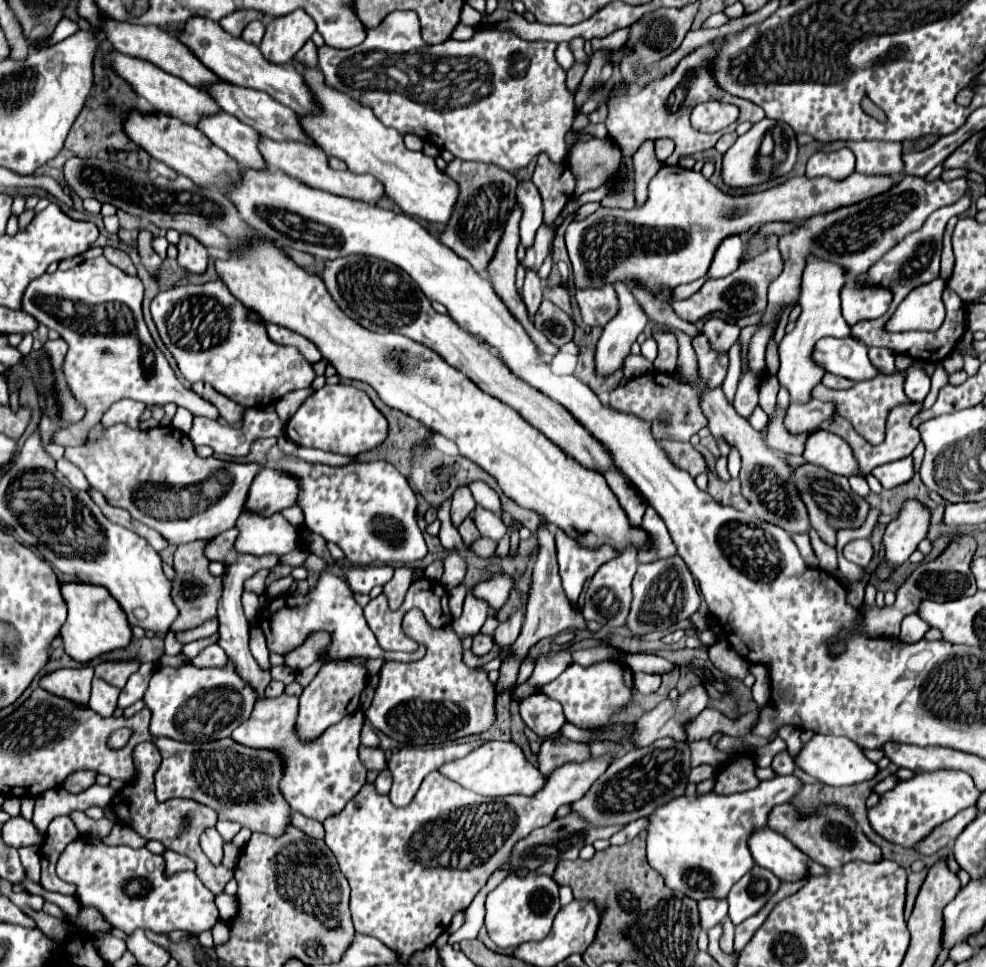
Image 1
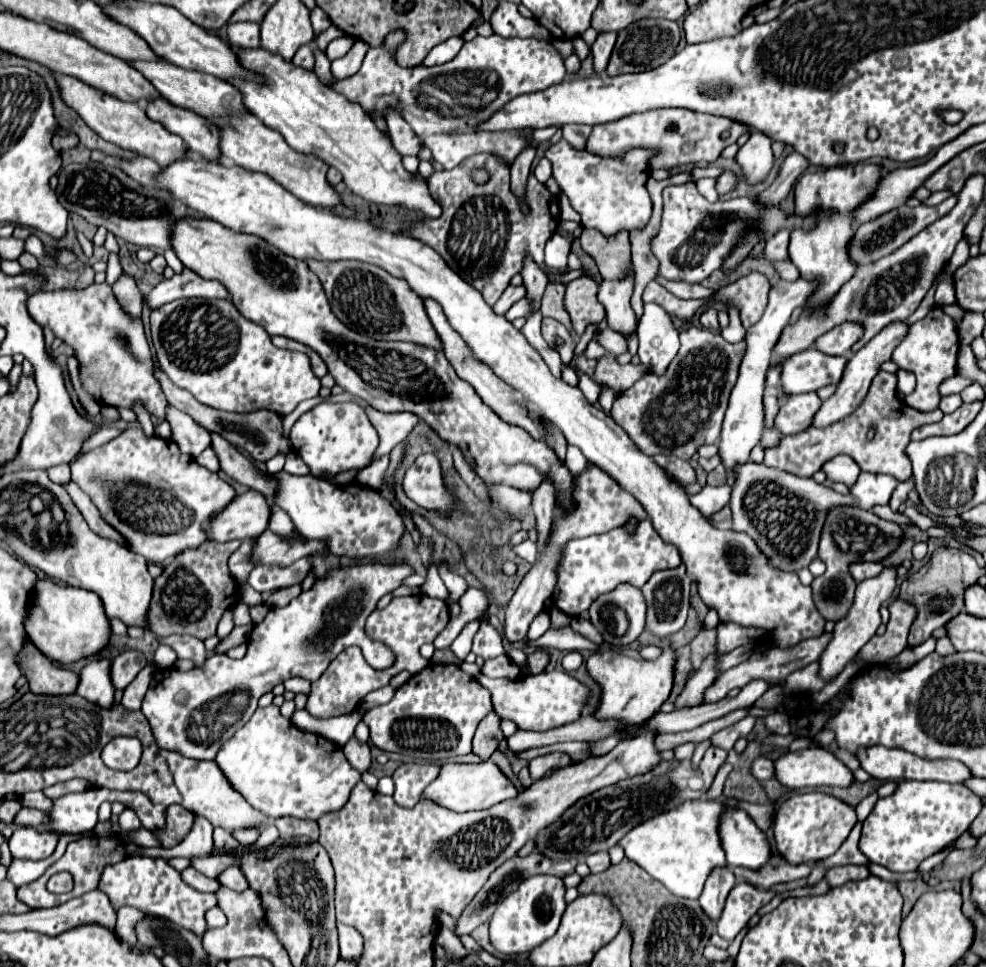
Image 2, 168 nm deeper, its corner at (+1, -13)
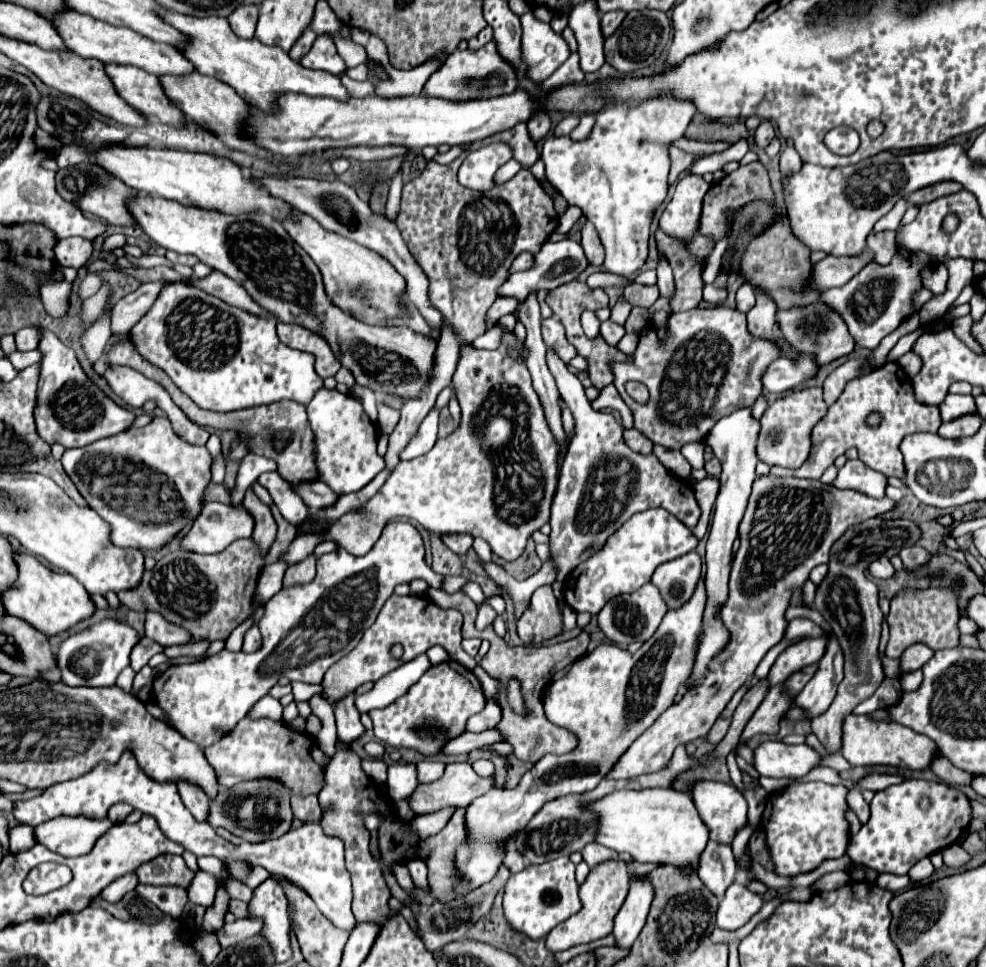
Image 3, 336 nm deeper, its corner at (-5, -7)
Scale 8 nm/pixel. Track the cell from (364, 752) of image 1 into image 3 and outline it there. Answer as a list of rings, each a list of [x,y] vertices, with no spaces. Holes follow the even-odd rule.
[[[348,694],[334,702],[334,716],[338,726],[338,736],[344,742],[352,742],[364,734],[364,726],[360,722],[360,712],[354,706],[354,694]]]

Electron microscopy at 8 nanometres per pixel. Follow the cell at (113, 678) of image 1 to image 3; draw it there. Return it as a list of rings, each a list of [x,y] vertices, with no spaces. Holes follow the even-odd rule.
[[[142,638],[136,646],[134,646],[134,650],[132,650],[132,656],[130,656],[130,666],[132,666],[132,670],[134,672],[138,672],[140,668],[144,668],[146,664],[148,664],[148,660],[152,658],[152,654],[158,654],[158,652],[162,652],[164,650],[164,646],[160,646],[158,642],[154,642],[154,640],[148,640],[148,638]]]

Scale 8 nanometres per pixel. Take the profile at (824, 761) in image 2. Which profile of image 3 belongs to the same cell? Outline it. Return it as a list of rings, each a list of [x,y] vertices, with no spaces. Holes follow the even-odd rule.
[[[766,740],[754,748],[752,766],[760,776],[802,778],[818,766],[820,756],[806,744],[788,746],[780,740]]]

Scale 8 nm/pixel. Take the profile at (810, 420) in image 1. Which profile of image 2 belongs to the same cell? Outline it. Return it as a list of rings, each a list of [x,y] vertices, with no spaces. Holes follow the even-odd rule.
[[[902,320],[892,322],[878,336],[874,336],[856,356],[852,354],[850,360],[848,360],[848,364],[846,364],[846,372],[844,372],[838,388],[836,388],[836,394],[820,406],[820,410],[814,414],[810,426],[814,426],[814,428],[826,428],[826,426],[830,426],[834,422],[840,422],[844,416],[850,416],[864,402],[864,398],[868,394],[868,388],[870,388],[874,376],[880,372],[880,366],[886,360],[890,360],[894,348],[904,340],[904,336],[908,334],[908,330],[910,330],[910,326],[906,322],[902,322]]]

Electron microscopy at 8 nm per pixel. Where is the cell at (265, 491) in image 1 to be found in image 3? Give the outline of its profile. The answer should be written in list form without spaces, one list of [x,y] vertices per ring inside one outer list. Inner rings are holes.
[[[208,502],[192,528],[180,538],[180,548],[186,552],[214,554],[224,550],[238,538],[250,538],[254,532],[254,518],[244,506]]]

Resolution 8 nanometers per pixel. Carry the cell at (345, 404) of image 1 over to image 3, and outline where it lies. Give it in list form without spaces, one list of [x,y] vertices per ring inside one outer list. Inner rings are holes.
[[[322,386],[306,408],[312,432],[316,436],[316,468],[320,472],[320,480],[332,486],[332,490],[338,494],[356,492],[386,468],[384,458],[376,452],[376,426],[354,396]]]

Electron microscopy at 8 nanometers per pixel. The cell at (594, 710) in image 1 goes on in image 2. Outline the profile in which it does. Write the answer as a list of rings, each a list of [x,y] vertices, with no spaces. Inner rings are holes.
[[[564,670],[540,672],[538,676],[524,676],[514,682],[506,682],[504,678],[492,680],[484,674],[480,674],[476,680],[490,690],[494,710],[502,718],[514,720],[520,726],[520,730],[552,730],[574,722],[580,718],[580,712],[590,698],[590,688]]]

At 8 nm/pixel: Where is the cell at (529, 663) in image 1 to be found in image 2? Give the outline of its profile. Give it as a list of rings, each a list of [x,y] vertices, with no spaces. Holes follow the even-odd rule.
[[[542,610],[542,612],[534,618],[534,622],[530,624],[528,638],[530,638],[530,640],[538,640],[548,628],[550,628],[550,614],[548,614],[546,610]]]

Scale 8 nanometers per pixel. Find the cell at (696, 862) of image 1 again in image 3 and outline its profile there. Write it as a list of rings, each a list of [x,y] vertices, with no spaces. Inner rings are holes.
[[[646,788],[646,790],[616,790],[588,806],[584,810],[590,810],[596,814],[598,830],[596,840],[598,844],[614,850],[614,852],[628,852],[636,862],[660,862],[660,864],[672,864],[672,866],[698,866],[700,850],[704,850],[708,842],[708,828],[696,814],[696,806],[692,804],[690,794],[674,790],[674,788]]]

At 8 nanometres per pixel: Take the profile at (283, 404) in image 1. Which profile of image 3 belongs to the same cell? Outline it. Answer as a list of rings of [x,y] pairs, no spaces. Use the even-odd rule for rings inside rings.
[[[383,402],[378,403],[378,410],[381,416],[379,416],[378,434],[390,435],[398,423],[400,417],[400,411],[386,406]]]

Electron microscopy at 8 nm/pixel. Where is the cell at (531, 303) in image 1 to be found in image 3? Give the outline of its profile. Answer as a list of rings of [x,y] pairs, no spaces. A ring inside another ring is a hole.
[[[548,352],[548,368],[552,370],[552,376],[556,378],[558,392],[562,396],[562,400],[566,402],[566,406],[572,410],[572,416],[576,422],[574,436],[572,436],[568,450],[560,464],[560,482],[558,482],[558,490],[554,496],[552,518],[550,518],[550,526],[552,526],[550,552],[552,552],[552,560],[558,564],[558,582],[562,582],[580,562],[588,560],[596,550],[600,550],[606,544],[606,540],[632,514],[644,512],[648,508],[664,508],[672,516],[676,516],[684,526],[694,528],[700,520],[700,506],[694,498],[694,486],[688,480],[682,480],[676,474],[672,474],[670,470],[666,470],[652,454],[644,456],[644,454],[630,450],[622,436],[622,432],[624,432],[622,424],[608,412],[592,410],[590,400],[586,398],[584,386],[580,384],[580,380],[574,374],[570,374],[566,364],[560,362],[552,352]]]

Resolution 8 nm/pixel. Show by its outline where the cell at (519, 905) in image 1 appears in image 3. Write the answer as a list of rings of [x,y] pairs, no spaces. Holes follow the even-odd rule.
[[[564,856],[544,864],[526,866],[522,872],[514,874],[504,890],[504,916],[512,928],[524,932],[528,938],[536,940],[546,936],[554,926],[570,918],[582,908],[578,898],[578,882],[574,878],[574,864]]]

